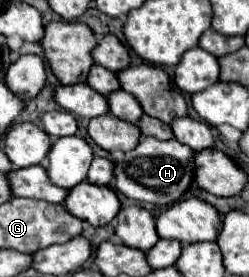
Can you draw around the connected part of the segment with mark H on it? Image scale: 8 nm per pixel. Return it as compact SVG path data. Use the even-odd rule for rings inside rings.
M143 137L141 143L125 153L123 161L115 163L115 187L131 199L147 201L155 205L171 205L181 199L195 175L193 151L181 145L177 139L159 141L155 137Z

